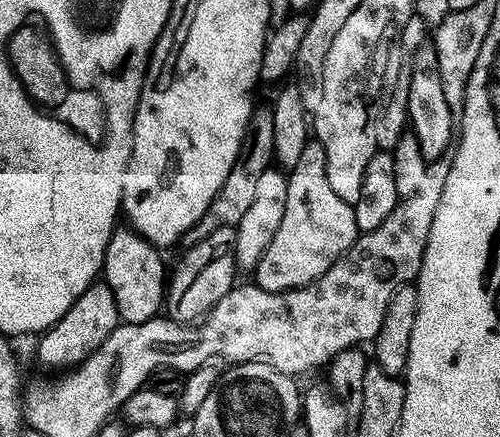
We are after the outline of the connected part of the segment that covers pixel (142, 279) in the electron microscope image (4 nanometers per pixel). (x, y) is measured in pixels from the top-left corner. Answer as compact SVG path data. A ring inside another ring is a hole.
M115 227L108 242L101 275L110 295L116 298L118 319L123 324L139 324L155 319L163 311L168 291L168 268L162 265L163 254L133 227ZM106 276L106 280L105 280Z

